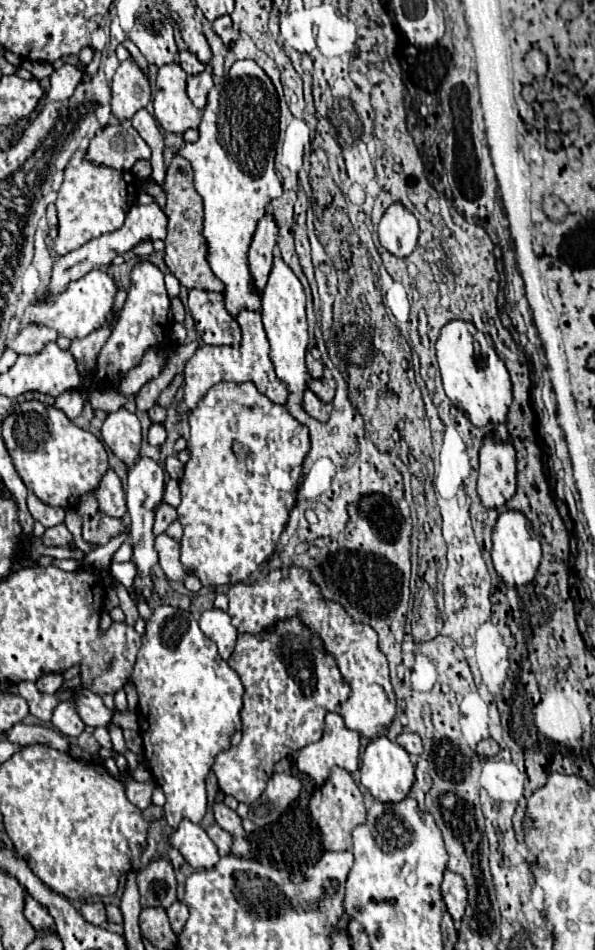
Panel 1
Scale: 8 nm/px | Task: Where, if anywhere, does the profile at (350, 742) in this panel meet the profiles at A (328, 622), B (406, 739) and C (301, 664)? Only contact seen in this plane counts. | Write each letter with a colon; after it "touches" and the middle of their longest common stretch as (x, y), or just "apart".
A: touches (347, 726)
B: apart
C: touches (322, 732)

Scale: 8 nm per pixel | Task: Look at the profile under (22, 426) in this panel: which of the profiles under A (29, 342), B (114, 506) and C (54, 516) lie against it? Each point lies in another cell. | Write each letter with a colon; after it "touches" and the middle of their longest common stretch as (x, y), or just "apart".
A: apart
B: touches (100, 480)
C: touches (45, 502)

